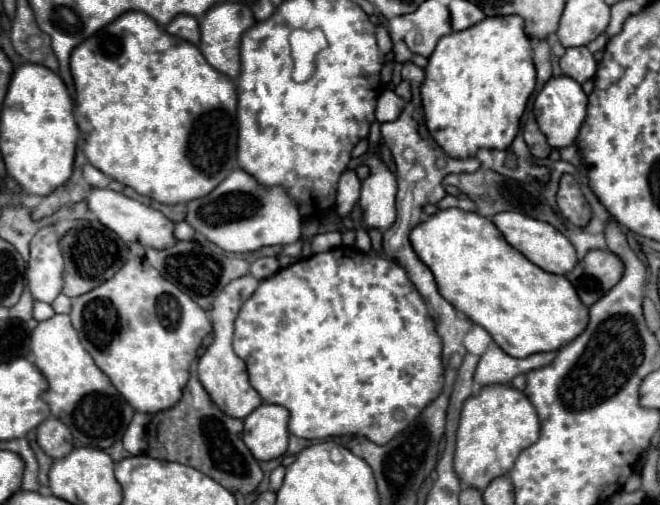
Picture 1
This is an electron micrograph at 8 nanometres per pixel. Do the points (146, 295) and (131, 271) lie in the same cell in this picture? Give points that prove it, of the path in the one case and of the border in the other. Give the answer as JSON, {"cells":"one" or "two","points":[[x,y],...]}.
{"cells":"one","points":[[148,288]]}

